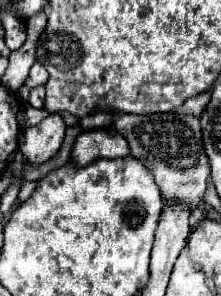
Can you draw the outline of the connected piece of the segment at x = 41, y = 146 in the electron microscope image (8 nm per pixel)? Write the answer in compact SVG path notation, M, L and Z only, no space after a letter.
M53 113L41 123L23 129L19 133L19 151L23 153L25 163L39 167L45 161L53 159L61 149L65 127L65 121L57 113Z

